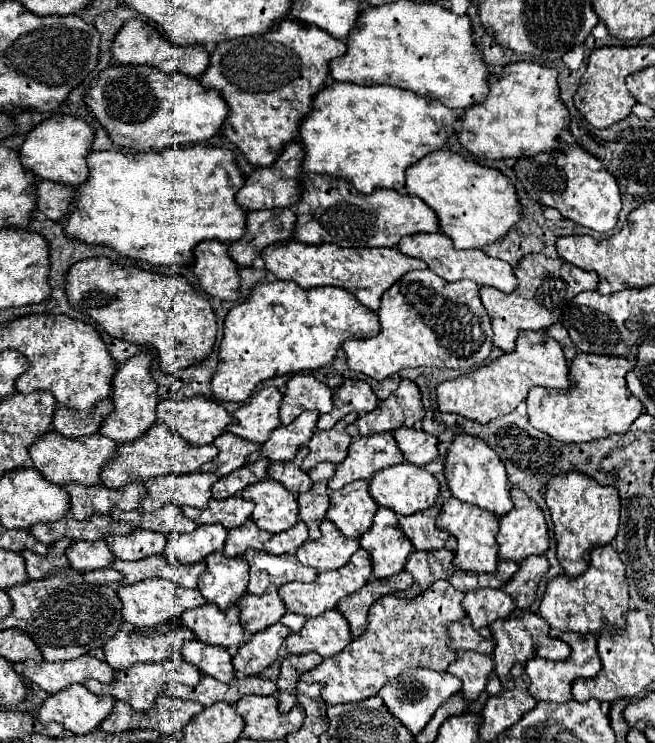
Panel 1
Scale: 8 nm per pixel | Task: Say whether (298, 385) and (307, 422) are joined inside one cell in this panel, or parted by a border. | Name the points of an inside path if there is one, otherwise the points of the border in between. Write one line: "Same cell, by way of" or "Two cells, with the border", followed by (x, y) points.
Two cells, with the border (282, 425), (290, 424), (303, 412), (309, 410), (319, 411), (320, 414)

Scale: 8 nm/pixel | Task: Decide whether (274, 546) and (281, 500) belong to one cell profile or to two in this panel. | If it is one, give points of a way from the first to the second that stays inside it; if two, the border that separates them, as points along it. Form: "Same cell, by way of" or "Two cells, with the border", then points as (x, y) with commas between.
Two cells, with the border (274, 535), (278, 534), (279, 532), (288, 530), (289, 528), (292, 528), (295, 524), (297, 524), (299, 520)

